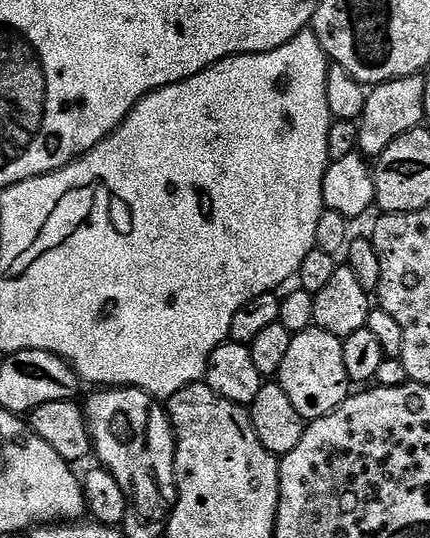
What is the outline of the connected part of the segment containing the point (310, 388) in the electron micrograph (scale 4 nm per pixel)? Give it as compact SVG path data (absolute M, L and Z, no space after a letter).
M312 325L311 329L303 330L294 335L289 344L289 353L277 375L277 381L281 388L285 388L293 408L301 412L304 423L315 422L321 416L329 416L352 393L353 384L345 372L345 354L343 352L343 339L325 332L320 326Z

